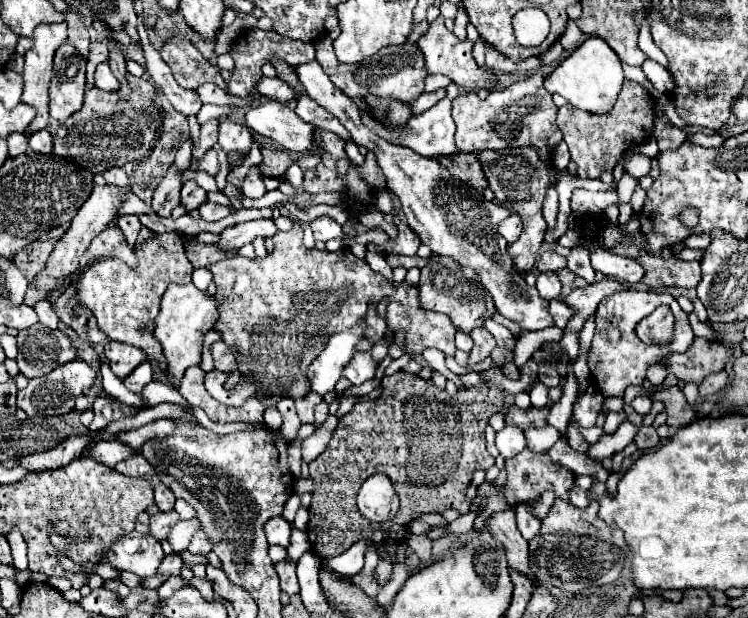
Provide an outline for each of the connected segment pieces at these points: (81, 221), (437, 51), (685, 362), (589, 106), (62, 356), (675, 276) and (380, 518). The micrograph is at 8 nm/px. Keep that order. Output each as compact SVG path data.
M102 185L102 187L96 187L96 189L92 191L92 197L80 207L80 211L78 211L76 217L72 219L72 225L70 225L70 229L66 231L66 235L54 245L54 251L52 251L52 255L48 257L48 263L46 263L44 271L38 275L34 287L28 289L28 293L26 293L26 297L24 297L24 303L26 303L26 305L32 307L36 301L46 299L52 289L58 289L60 285L64 285L64 277L70 277L76 269L80 269L80 257L82 257L82 253L88 249L90 241L92 241L100 231L104 231L112 219L118 217L118 209L124 205L128 193L132 193L132 185L126 185L126 187Z
M438 17L430 23L430 29L421 36L417 42L418 47L424 53L424 61L426 61L426 71L428 75L446 75L452 83L466 87L466 89L482 89L486 83L484 71L476 65L474 57L472 57L472 45L468 41L460 41L454 33L450 33L444 25L444 17Z
M694 339L692 349L688 353L674 353L672 357L666 357L664 363L668 365L668 371L674 373L678 379L700 383L706 375L722 371L726 361L730 359L732 349L720 341L710 339Z
M590 37L570 57L566 57L550 77L546 77L544 87L550 93L558 93L566 97L568 103L572 103L582 111L606 115L614 109L622 83L624 83L624 73L618 55L610 49L610 45L604 39Z
M42 323L32 325L18 333L18 367L28 379L42 377L52 369L74 361L78 347L60 329L48 329Z
M640 253L636 261L644 267L644 283L648 287L696 287L701 280L701 265L698 261L684 263L676 257L658 259L648 253Z
M380 473L362 483L356 502L360 513L376 523L390 521L398 511L398 495L390 479Z

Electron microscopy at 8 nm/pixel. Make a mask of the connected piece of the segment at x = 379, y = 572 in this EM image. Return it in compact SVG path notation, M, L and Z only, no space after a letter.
M379 558L378 565L376 567L376 579L380 586L388 582L392 574L393 564L389 561Z

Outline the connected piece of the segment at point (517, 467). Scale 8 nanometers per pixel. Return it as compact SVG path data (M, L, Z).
M530 449L508 459L506 473L504 499L510 505L530 501L546 489L552 489L556 497L568 499L568 489L574 483L574 475L568 473L568 469L544 459L544 453L534 453Z

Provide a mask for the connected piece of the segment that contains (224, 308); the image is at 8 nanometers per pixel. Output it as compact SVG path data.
M294 219L294 225L290 231L278 231L274 237L274 251L270 251L264 259L244 259L240 255L232 259L222 259L212 265L212 275L216 283L216 301L220 317L216 321L216 331L222 335L222 341L236 349L238 357L238 369L242 373L240 381L234 389L226 391L226 397L216 397L220 403L230 407L242 407L246 399L254 397L260 399L262 405L276 407L276 403L284 397L290 399L302 399L306 393L310 393L310 383L306 377L308 365L316 359L316 353L324 349L328 343L328 337L332 333L338 333L340 329L348 329L356 317L366 315L366 305L370 301L378 303L382 297L392 299L392 325L388 325L392 331L404 329L406 331L406 349L414 355L420 355L424 347L436 347L448 355L454 355L454 325L450 317L444 317L436 311L424 311L418 301L418 289L400 285L394 289L394 285L384 279L380 273L372 271L370 265L364 259L358 259L352 255L348 247L342 247L336 253L330 251L318 251L318 249L306 249L302 243L302 225Z

